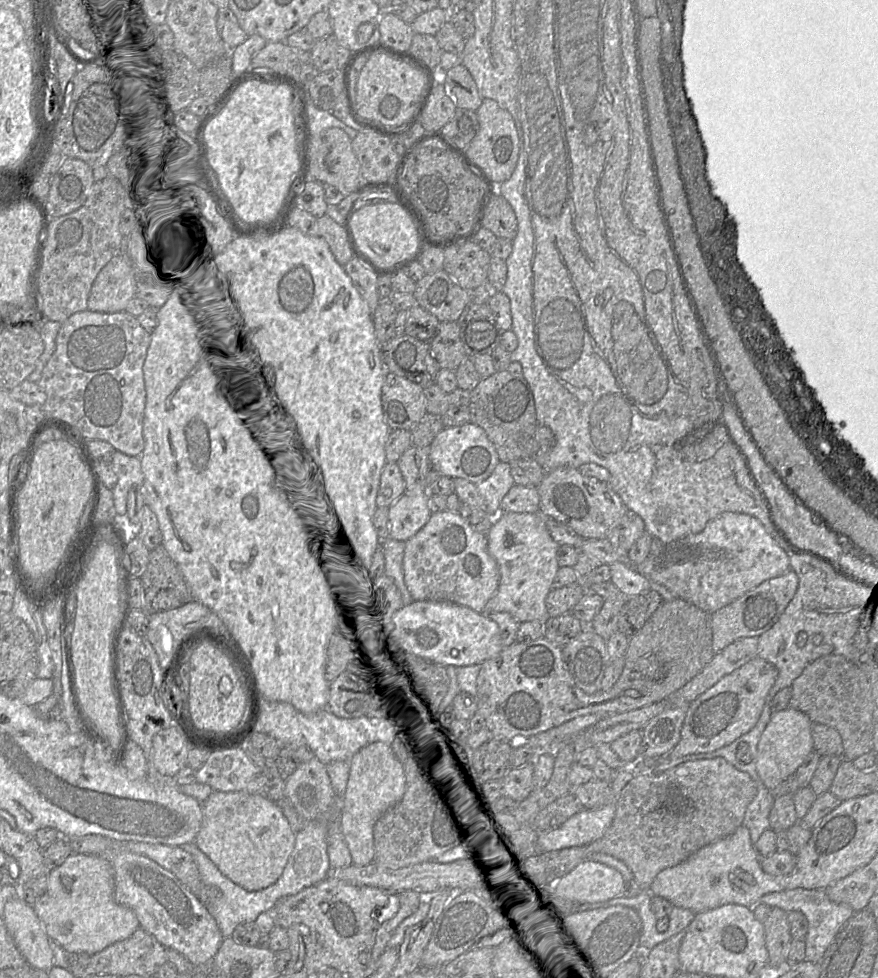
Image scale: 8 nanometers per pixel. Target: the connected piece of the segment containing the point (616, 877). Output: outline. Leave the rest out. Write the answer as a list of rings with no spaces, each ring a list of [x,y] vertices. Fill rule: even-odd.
[[[587,858],[556,882],[556,889],[576,905],[604,902],[623,895],[625,880],[616,869]]]

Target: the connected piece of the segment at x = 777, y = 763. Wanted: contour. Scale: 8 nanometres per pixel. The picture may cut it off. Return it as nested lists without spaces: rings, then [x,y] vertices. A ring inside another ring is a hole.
[[[793,708],[773,712],[757,747],[756,770],[763,784],[771,791],[794,776],[814,750],[812,722],[801,711]]]

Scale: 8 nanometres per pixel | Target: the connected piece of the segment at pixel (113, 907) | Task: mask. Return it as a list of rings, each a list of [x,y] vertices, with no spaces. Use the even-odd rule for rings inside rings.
[[[72,853],[59,867],[47,871],[47,876],[47,891],[33,909],[46,934],[67,953],[98,953],[140,927],[134,911],[114,898],[114,873],[108,858]]]

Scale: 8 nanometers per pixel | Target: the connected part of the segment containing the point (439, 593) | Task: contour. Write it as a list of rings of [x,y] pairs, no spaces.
[[[459,512],[432,513],[428,522],[405,541],[403,572],[415,600],[444,598],[484,612],[499,585],[497,563],[489,554],[487,535],[477,532]]]

